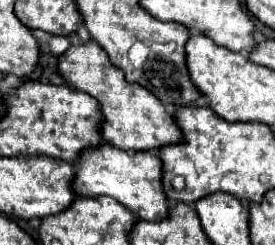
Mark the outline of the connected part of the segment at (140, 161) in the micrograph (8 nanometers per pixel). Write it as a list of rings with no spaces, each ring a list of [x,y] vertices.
[[[100,141],[100,147],[86,147],[74,161],[74,191],[86,197],[108,195],[132,211],[134,217],[144,221],[164,219],[168,213],[168,199],[164,195],[160,177],[160,157],[156,151],[122,151],[112,147],[106,141]]]

